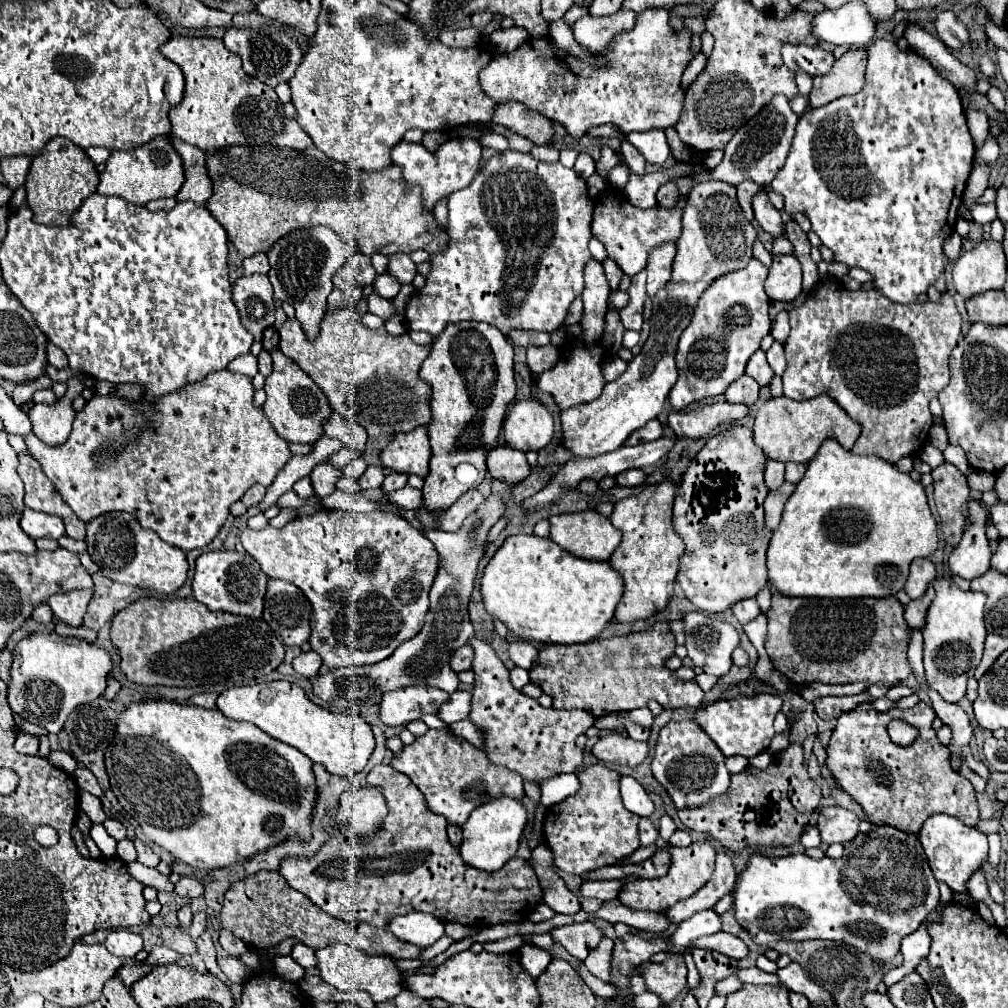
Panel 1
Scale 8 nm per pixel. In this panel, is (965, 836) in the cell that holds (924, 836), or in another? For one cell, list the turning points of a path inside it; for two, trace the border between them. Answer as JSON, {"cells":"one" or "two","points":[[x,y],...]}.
{"cells":"one","points":[[929,829]]}

